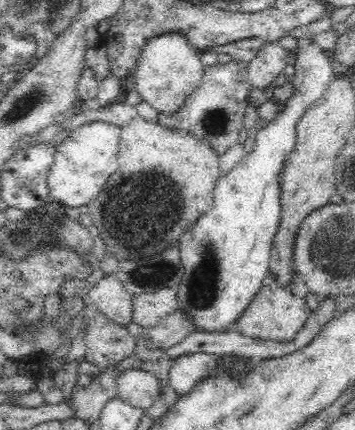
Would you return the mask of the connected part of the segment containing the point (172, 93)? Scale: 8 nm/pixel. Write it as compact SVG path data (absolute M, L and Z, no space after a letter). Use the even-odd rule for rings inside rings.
M167 32L151 38L141 50L135 75L135 90L141 101L147 102L157 113L172 116L183 106L185 100L197 89L203 77L201 51L187 42L186 36L180 32Z

